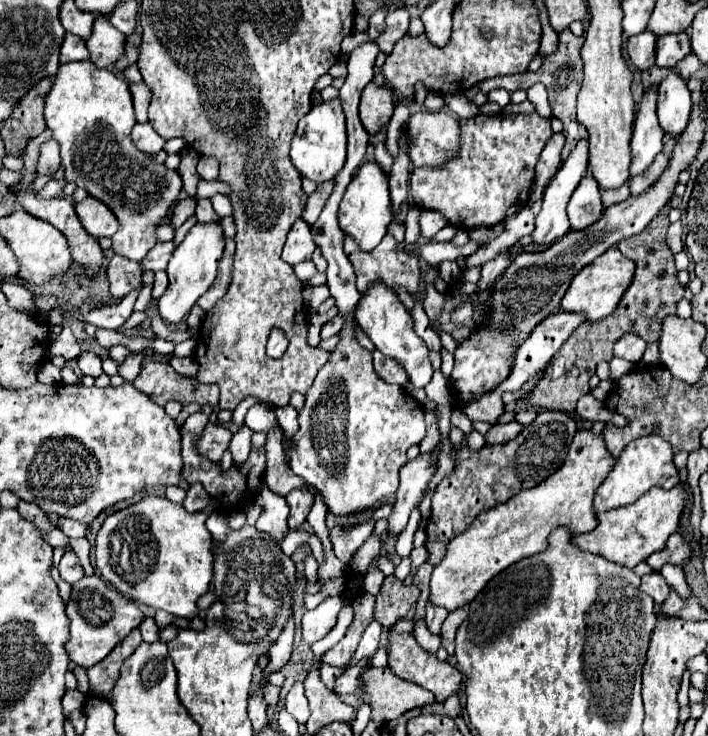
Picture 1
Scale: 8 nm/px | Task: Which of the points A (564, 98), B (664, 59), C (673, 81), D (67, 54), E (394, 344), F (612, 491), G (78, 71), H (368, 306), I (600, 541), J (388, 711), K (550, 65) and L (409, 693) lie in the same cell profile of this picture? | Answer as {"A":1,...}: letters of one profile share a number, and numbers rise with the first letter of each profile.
{"A":1,"B":2,"C":3,"D":4,"E":5,"F":6,"G":7,"H":5,"I":8,"J":9,"K":1,"L":9}

